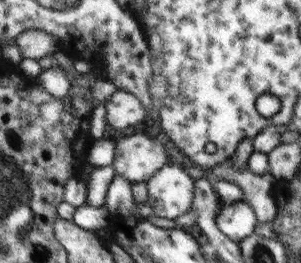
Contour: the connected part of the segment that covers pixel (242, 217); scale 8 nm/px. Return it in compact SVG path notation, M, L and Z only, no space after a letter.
M243 200L222 204L216 215L216 226L234 242L240 243L255 232L257 224L254 209Z

